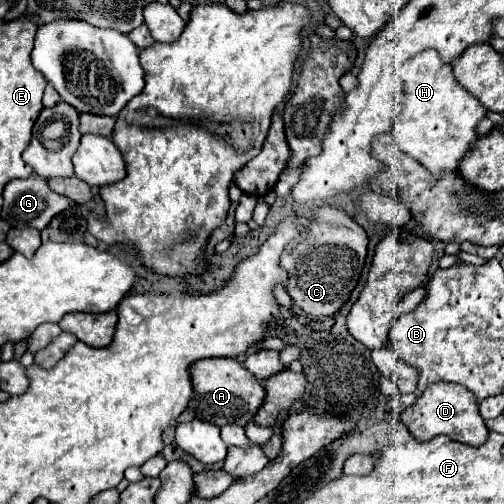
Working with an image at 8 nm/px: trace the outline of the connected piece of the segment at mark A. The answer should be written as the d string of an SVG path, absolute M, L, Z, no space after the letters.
M208 358L198 360L190 366L190 382L192 382L192 398L188 402L188 410L194 412L198 420L206 420L214 426L238 424L246 426L264 400L264 386L258 378L252 378L244 364L236 358Z

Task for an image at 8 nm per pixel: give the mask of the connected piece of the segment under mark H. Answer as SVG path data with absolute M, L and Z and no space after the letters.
M436 50L412 56L404 64L396 66L394 74L404 84L400 90L402 110L392 122L394 144L436 176L444 170L458 170L462 156L478 138L476 124L486 116L484 106L456 82L452 66L442 62Z

